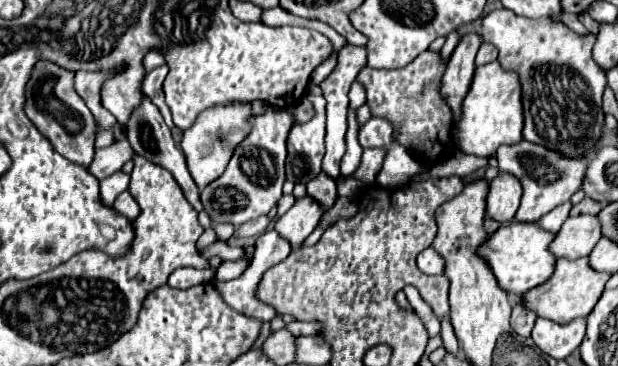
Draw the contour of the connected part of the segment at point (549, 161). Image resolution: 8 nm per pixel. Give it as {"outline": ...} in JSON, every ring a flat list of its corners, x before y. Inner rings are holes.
{"outline":[[522,140,520,144,512,144,512,146,500,146,496,152,498,168,516,176,524,190,520,208,514,218,518,222,538,222,546,212,560,206,562,202,568,202,570,196,582,186,582,180,586,176,586,166,590,162,588,158,594,156,598,150,600,150,600,144,594,144,582,156,570,158,570,156,564,156,562,152,552,152,546,146,532,144,528,140]]}

